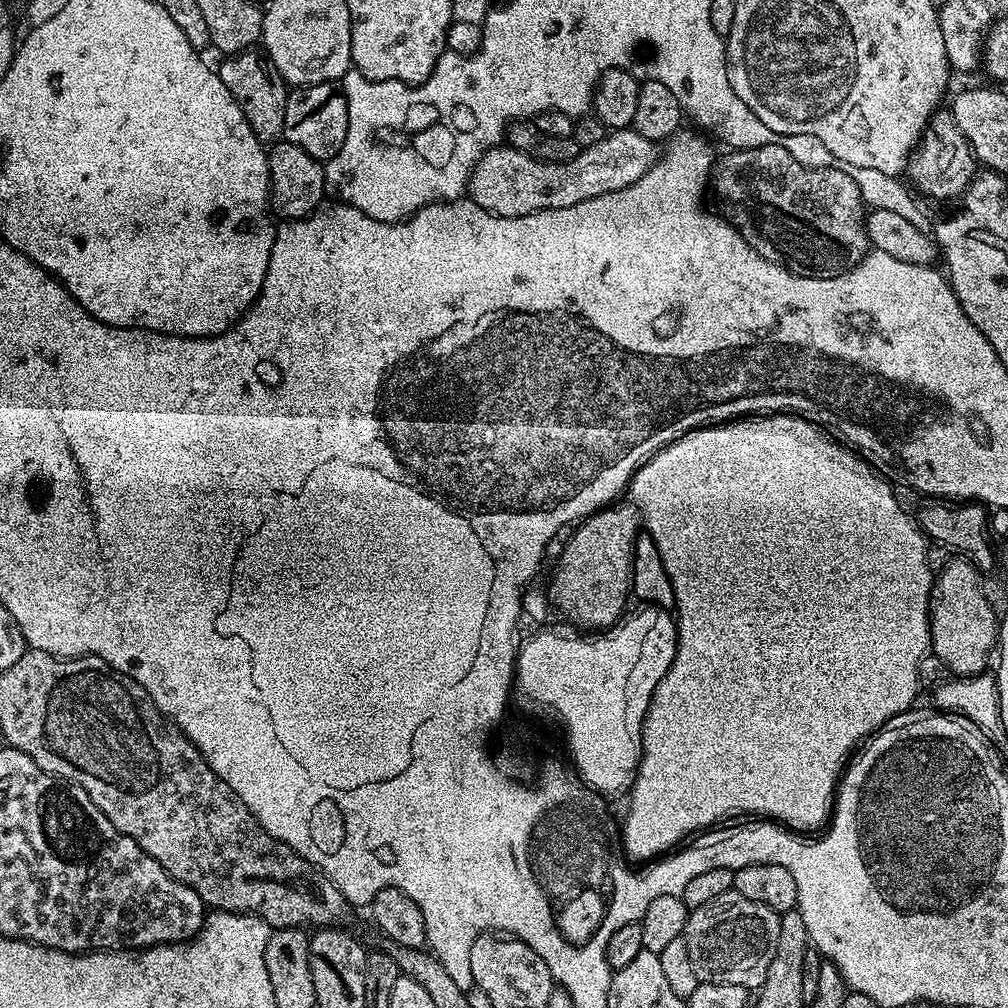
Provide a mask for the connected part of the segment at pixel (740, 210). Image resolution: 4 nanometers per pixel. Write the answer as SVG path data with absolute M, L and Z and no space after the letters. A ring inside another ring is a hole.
M773 142L771 144L758 144L755 146L745 146L729 151L729 156L721 155L714 165L712 179L710 181L711 191L716 191L716 200L720 204L724 204L726 219L728 223L734 225L750 247L756 248L758 254L762 254L762 258L766 258L775 264L786 265L791 272L799 272L806 276L822 277L822 276L838 276L841 272L848 271L853 267L852 252L856 252L860 247L868 244L868 235L864 229L866 219L866 205L864 197L860 194L859 186L854 182L851 172L843 172L835 168L807 168L798 162L798 158L794 158L794 154L783 143Z

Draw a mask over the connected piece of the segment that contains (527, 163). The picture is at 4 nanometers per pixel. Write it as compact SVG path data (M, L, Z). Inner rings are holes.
M632 128L613 131L598 146L582 148L578 158L565 164L542 162L511 146L497 146L485 152L468 179L467 195L495 216L525 216L544 208L565 208L607 192L617 192L642 178L658 159L653 141Z

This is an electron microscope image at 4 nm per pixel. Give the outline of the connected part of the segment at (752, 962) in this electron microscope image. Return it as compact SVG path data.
M733 890L706 902L706 906L691 909L683 938L700 983L740 984L756 990L766 982L766 970L770 970L770 962L774 962L779 929L779 912L758 902L750 902L750 898L742 898L742 894Z

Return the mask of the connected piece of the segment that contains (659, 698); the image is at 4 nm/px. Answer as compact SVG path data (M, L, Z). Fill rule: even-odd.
M756 414L751 418L737 418L731 422L720 422L715 426L705 426L696 429L694 432L687 432L684 436L679 436L672 444L667 444L665 448L661 448L646 463L641 464L636 473L633 474L630 481L631 503L636 505L647 535L651 536L657 547L658 554L661 555L662 564L665 567L666 574L669 575L676 595L674 605L676 657L670 666L670 670L666 670L662 682L658 682L658 686L650 698L650 706L644 719L640 767L636 770L636 778L632 782L630 795L627 797L627 799L629 798L628 821L625 824L623 821L622 824L622 847L629 861L655 861L657 858L671 853L677 845L687 841L693 834L699 833L701 830L711 829L713 826L727 821L724 820L727 816L736 816L739 812L756 812L752 814L760 818L771 818L773 821L779 822L792 830L816 828L819 824L827 825L834 812L834 801L838 785L846 771L846 765L853 755L852 747L860 739L863 741L865 738L881 731L889 722L895 721L892 720L895 716L902 715L915 702L916 691L920 688L920 663L923 662L924 655L927 654L928 656L930 652L929 596L932 592L934 581L934 569L932 570L931 566L928 565L928 547L930 547L930 544L923 531L918 527L917 521L913 517L911 520L904 513L904 508L900 505L899 498L892 493L891 486L871 466L873 467L863 455L857 454L851 447L845 446L841 441L829 435L820 425L814 424L802 416L795 414ZM697 444L700 446L708 445L708 456L702 454L697 458Z

